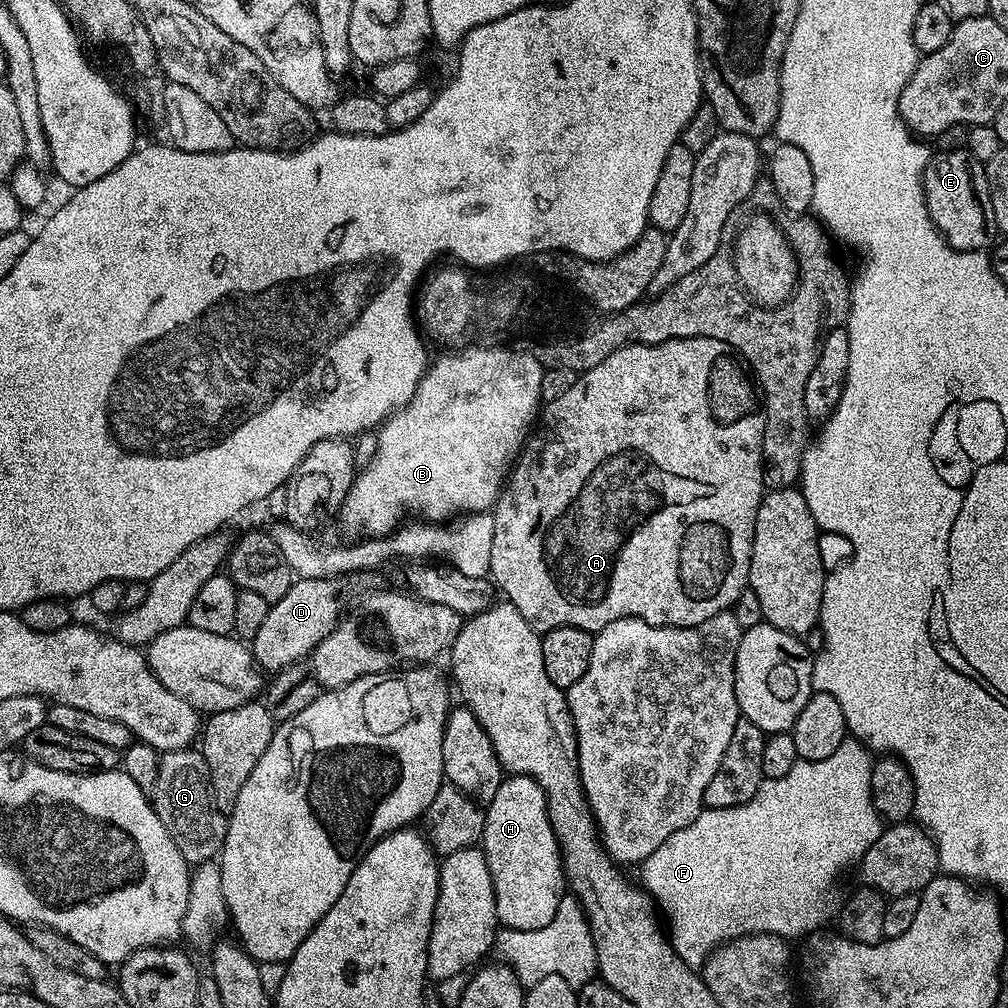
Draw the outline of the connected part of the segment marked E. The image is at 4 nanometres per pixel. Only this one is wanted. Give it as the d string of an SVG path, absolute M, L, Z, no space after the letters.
M967 150L937 151L929 159L924 171L924 197L934 226L951 248L963 252L982 252L997 243L998 229L994 202L988 189L988 174L985 165L975 160Z

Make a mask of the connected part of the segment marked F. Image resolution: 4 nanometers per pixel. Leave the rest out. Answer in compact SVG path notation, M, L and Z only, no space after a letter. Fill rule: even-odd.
M846 738L830 758L800 760L790 774L765 780L758 786L758 794L742 806L701 808L690 826L674 830L644 860L639 869L642 887L658 902L672 948L686 966L703 969L704 961L720 945L739 936L769 932L785 938L807 938L819 933L820 927L837 915L838 900L836 904L832 887L851 864L859 865L882 831L882 818L876 813L870 786L873 759L873 753L859 740Z

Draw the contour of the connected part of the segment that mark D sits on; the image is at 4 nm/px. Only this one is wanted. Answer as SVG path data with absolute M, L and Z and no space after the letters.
M297 579L290 590L286 590L286 594L278 598L278 602L268 606L268 613L258 634L254 634L250 641L252 659L265 673L275 674L281 668L307 661L318 642L322 642L326 634L335 630L342 619L340 596L336 593L335 586L331 579Z

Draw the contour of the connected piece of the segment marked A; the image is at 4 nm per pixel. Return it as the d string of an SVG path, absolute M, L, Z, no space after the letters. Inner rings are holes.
M691 336L667 340L661 344L622 346L614 350L610 358L598 362L594 370L579 373L574 386L570 386L562 398L547 401L546 407L539 413L538 427L529 435L504 487L496 497L492 512L494 542L490 542L488 567L488 576L502 593L503 599L516 607L518 614L530 622L535 632L543 634L558 626L574 626L595 634L610 626L610 622L631 616L654 626L689 628L706 622L706 618L714 618L714 614L731 609L738 594L748 587L754 526L758 518L758 506L766 491L762 450L764 430L758 430L764 426L706 426L704 414L708 412L708 388L724 388L726 394L728 388L732 388L736 394L738 386L738 394L744 394L745 378L746 382L754 382L744 361L726 342L718 342L718 338ZM696 398L704 398L706 404L702 406L700 400L696 404Z

